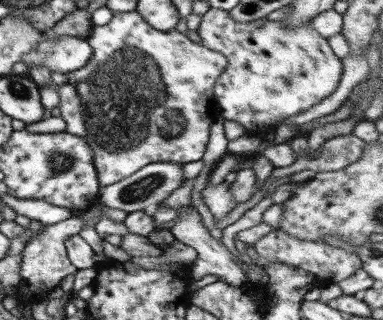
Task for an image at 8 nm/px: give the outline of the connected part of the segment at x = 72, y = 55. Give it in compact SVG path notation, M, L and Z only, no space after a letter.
M51 29L43 31L37 48L23 56L21 62L28 70L45 67L51 73L59 71L68 75L82 69L91 60L93 51L86 38L65 35L52 40L52 34Z

